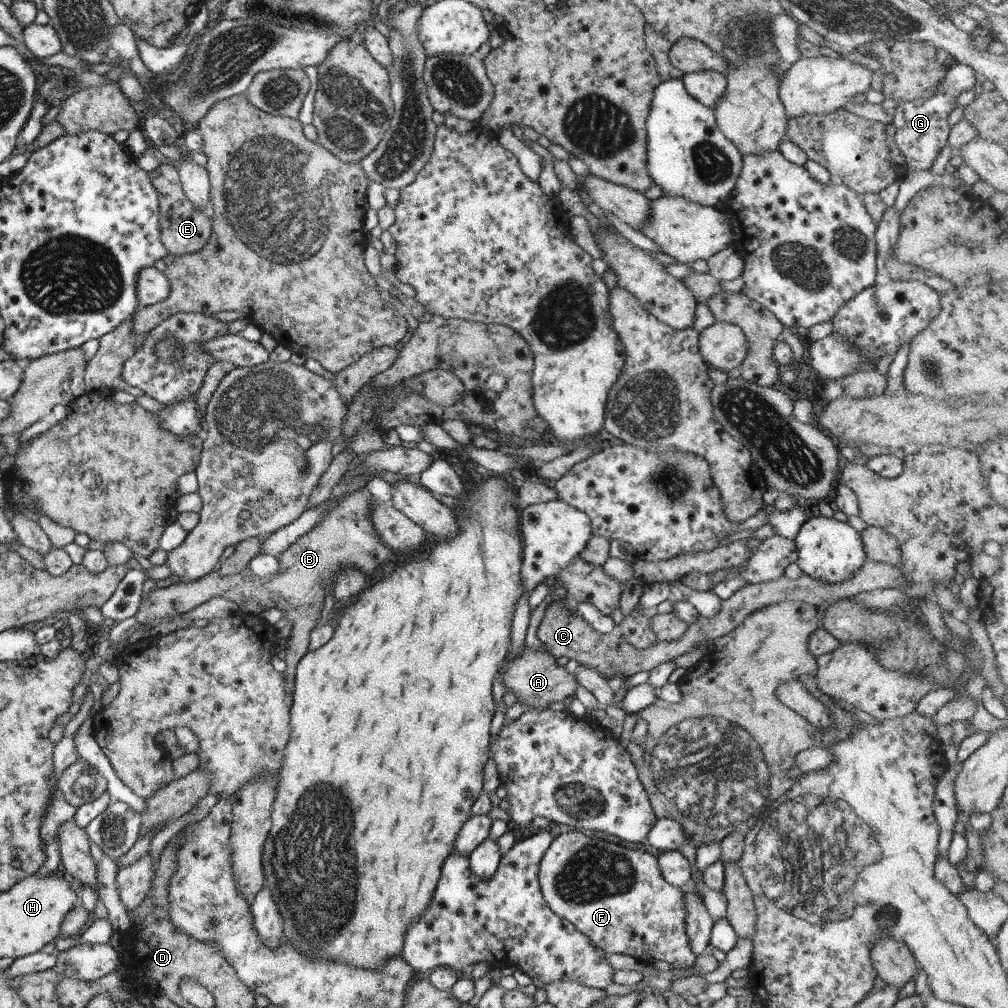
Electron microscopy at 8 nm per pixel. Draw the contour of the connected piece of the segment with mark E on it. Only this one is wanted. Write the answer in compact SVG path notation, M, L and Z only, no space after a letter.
M159 158L158 166L147 173L149 184L155 188L157 194L159 240L166 254L171 256L183 256L203 250L213 232L211 212L201 212L187 200L179 184L177 169L176 163Z

